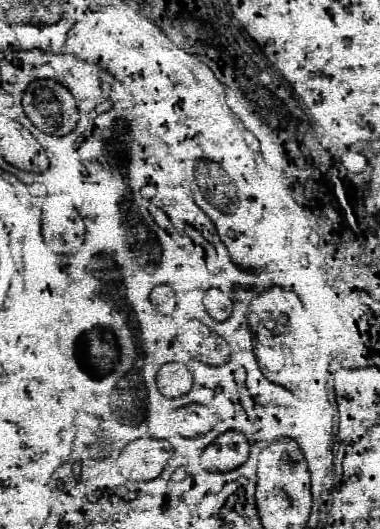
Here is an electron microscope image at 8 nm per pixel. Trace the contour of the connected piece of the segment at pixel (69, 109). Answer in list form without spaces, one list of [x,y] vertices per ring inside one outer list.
[[[32,80],[22,92],[22,108],[28,120],[46,134],[70,134],[78,124],[76,98],[58,80]]]

